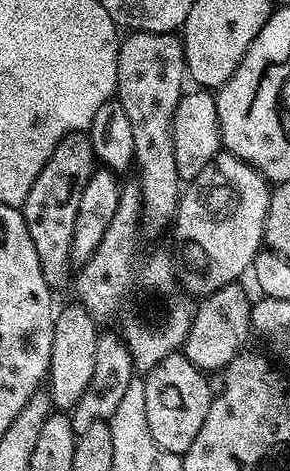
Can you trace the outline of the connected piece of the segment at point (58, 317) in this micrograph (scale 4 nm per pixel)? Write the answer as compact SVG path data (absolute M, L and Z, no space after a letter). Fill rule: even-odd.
M70 302L70 307L65 307L56 312L53 321L53 336L51 337L51 361L49 362L49 374L47 376L47 390L53 401L54 408L72 409L86 389L91 385L91 373L95 373L95 345L99 334L99 324L93 318L92 313L80 303Z

